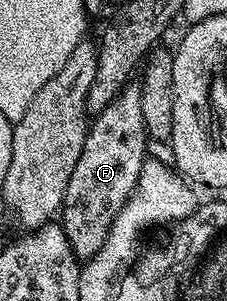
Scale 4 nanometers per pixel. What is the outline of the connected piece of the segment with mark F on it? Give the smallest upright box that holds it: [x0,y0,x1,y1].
[60,102,148,261]

